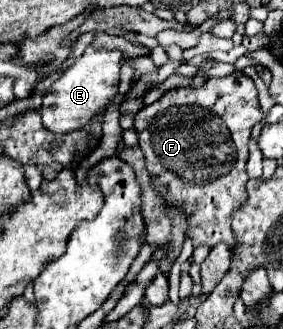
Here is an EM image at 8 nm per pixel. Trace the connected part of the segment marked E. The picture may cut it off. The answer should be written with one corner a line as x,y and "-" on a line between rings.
89,45
85,53
75,59
75,63
65,69
59,79
45,91
43,95
43,125
53,133
71,133
75,129
83,129
95,111
103,111
119,89
119,67
121,67
121,51
119,49
99,49

